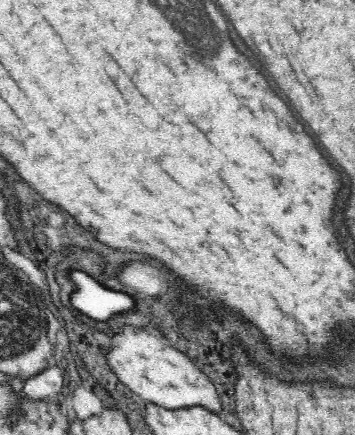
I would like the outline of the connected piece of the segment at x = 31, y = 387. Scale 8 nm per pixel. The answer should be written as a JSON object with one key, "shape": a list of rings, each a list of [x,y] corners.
{"shape":[[[52,362],[43,371],[28,377],[24,381],[24,387],[20,393],[23,398],[51,400],[55,399],[61,393],[62,385],[63,374]]]}

